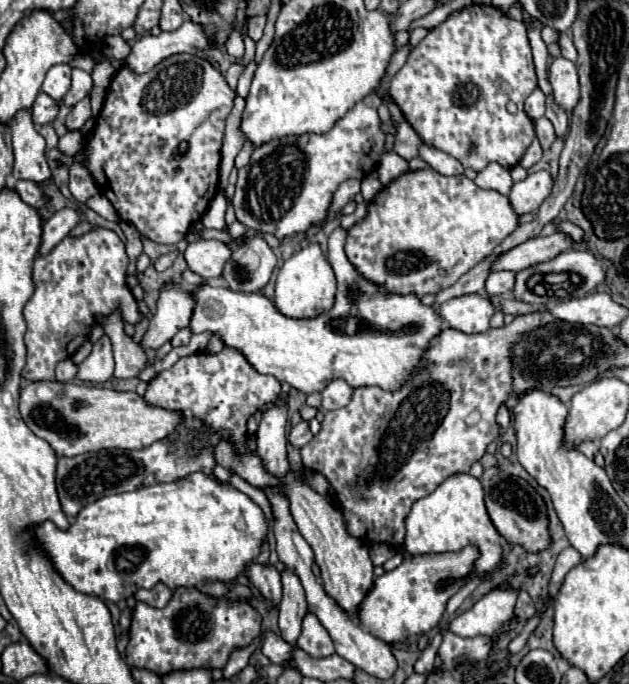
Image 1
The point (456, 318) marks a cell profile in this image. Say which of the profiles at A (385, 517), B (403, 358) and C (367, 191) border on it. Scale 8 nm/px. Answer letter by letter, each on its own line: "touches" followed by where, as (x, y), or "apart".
A: touches (464, 331)
B: touches (440, 315)
C: apart

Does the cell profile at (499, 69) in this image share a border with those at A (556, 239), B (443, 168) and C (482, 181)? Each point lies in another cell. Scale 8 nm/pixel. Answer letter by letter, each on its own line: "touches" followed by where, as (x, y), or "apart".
A: apart
B: touches (445, 152)
C: touches (497, 164)

